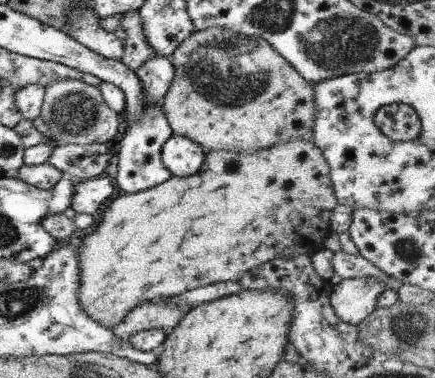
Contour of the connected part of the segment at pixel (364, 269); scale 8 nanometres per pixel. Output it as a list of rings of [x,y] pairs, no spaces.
[[[339,250],[333,253],[330,264],[332,264],[334,274],[338,274],[342,279],[376,278],[380,284],[384,284],[385,289],[395,291],[402,284],[394,277],[384,274],[377,266],[374,266],[360,255],[352,255]]]

